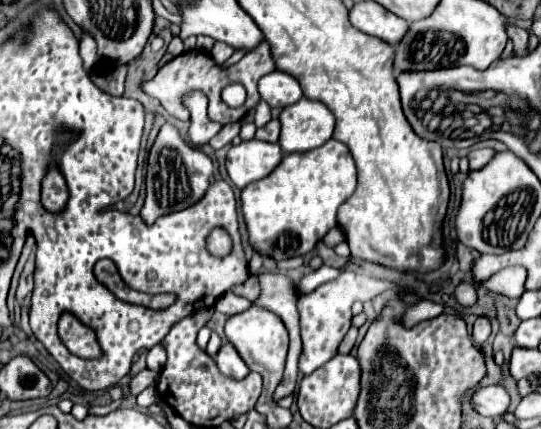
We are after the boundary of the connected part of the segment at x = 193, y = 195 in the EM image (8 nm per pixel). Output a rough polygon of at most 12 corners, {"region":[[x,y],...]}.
{"region":[[163,124],[147,160],[145,224],[193,206],[213,162]]}

